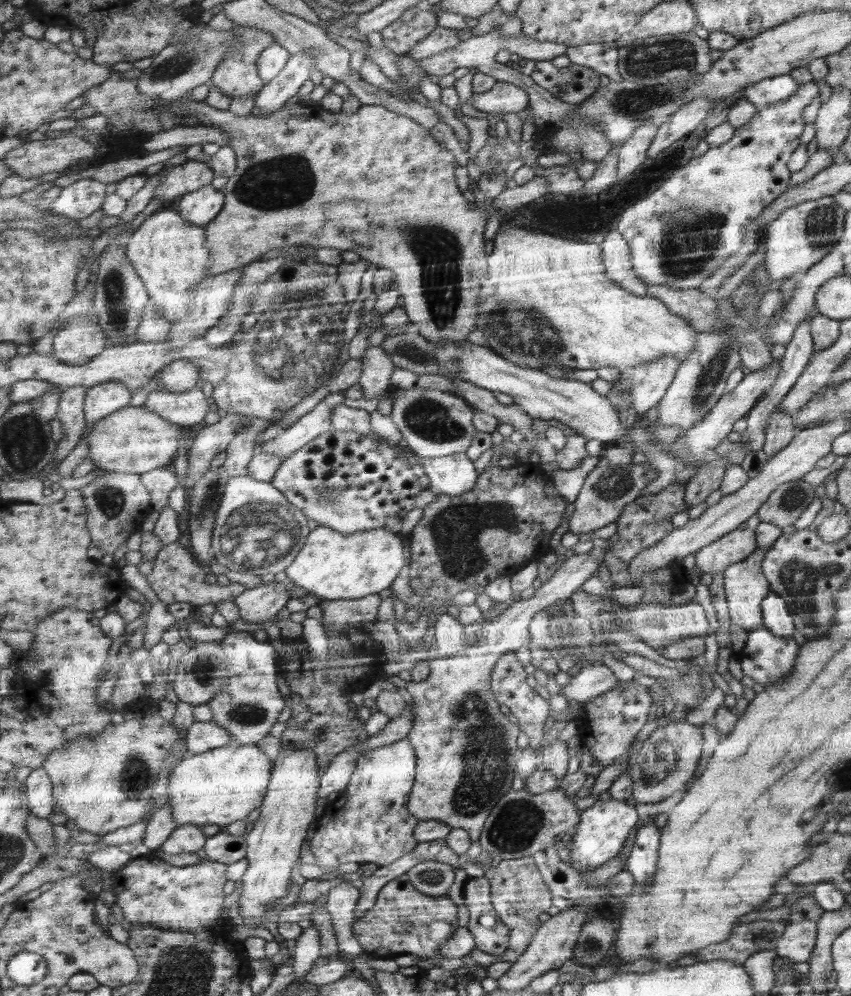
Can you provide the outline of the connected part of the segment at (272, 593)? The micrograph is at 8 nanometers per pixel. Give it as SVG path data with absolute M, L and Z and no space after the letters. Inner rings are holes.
M274 580L251 589L247 588L232 601L239 610L239 618L253 623L272 619L290 600L287 587L288 584Z

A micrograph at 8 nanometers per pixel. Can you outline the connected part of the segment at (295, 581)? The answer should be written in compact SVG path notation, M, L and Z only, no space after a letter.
M319 525L309 533L304 548L297 554L293 564L284 571L292 585L316 595L320 600L352 600L378 594L384 588L388 588L409 561L410 551L405 549L403 540L387 530L372 529L360 533L342 534L341 531L332 530L329 526Z

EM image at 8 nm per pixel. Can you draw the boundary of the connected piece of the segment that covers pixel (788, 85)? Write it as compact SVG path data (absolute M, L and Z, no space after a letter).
M782 74L777 77L765 78L754 85L744 88L743 96L757 107L776 105L777 102L789 100L794 96L801 84L789 74Z

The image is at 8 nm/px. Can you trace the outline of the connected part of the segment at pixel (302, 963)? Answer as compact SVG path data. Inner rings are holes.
M315 926L307 927L302 935L296 939L294 954L290 957L290 963L295 972L295 980L302 979L314 966L315 960L321 956L320 933Z

